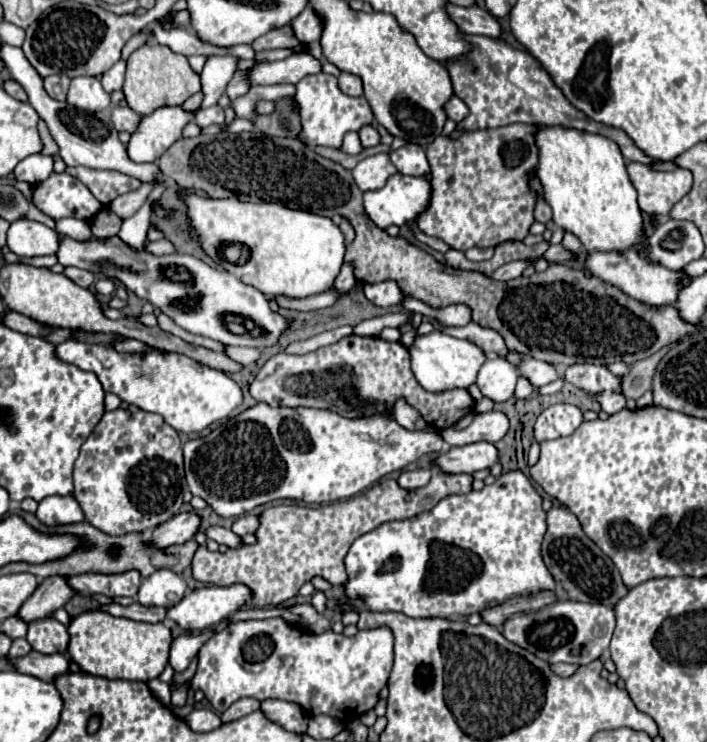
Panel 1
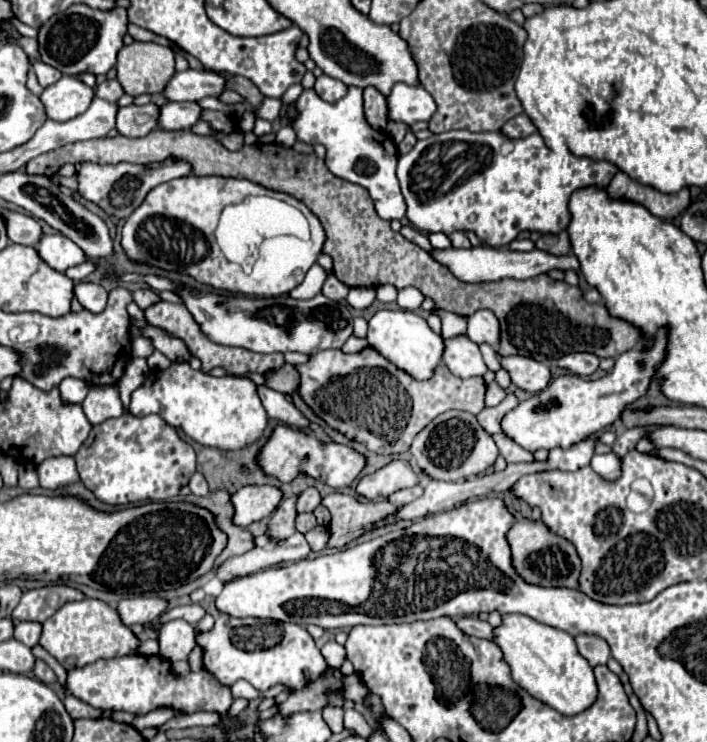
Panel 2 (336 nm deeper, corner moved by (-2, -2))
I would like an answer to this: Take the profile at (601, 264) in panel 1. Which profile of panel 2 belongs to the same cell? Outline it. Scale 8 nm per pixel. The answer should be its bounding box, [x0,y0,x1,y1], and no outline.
[432,247,580,283]

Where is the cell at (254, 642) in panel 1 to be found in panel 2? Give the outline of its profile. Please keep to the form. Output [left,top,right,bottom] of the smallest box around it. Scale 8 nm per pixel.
[196,615,328,691]

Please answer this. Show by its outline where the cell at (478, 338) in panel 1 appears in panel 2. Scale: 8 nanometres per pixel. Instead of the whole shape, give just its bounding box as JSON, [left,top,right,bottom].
[498,353,552,393]

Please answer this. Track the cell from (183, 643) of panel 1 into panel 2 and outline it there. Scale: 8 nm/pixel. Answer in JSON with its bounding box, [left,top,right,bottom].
[160,619,196,661]

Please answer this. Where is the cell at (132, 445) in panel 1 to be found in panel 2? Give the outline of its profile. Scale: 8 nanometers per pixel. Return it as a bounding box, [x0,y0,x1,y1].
[74,413,196,505]

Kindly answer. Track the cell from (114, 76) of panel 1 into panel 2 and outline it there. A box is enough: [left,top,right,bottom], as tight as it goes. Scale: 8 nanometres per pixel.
[96,79,124,103]

